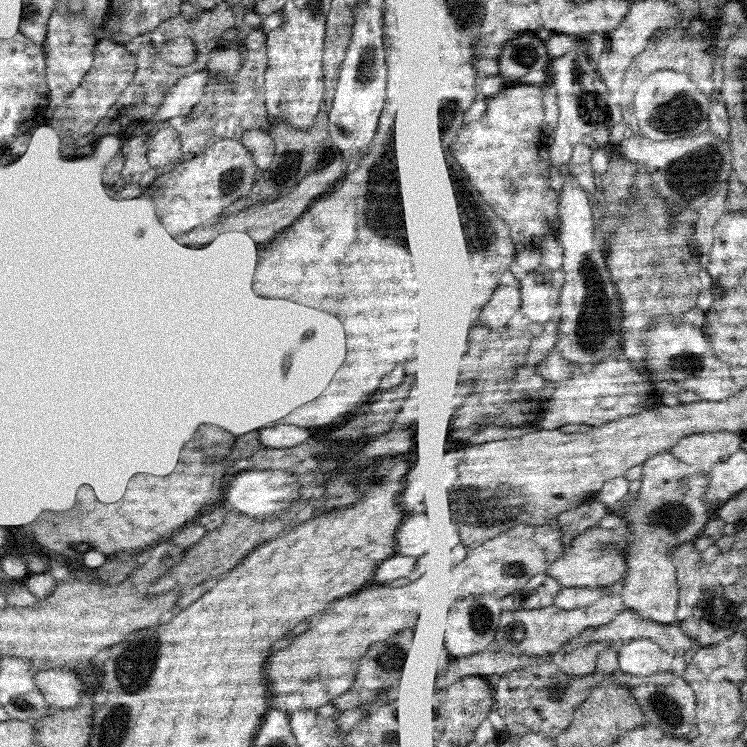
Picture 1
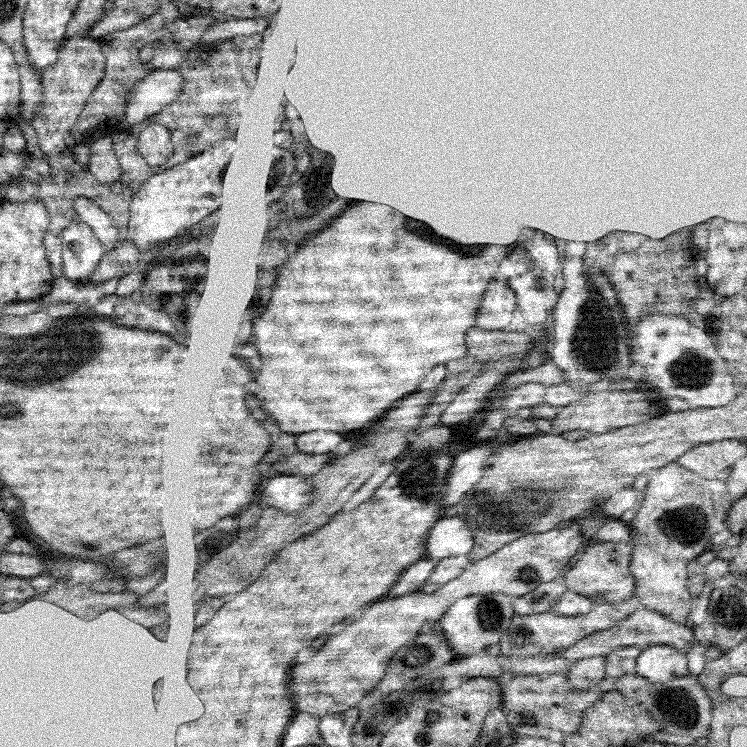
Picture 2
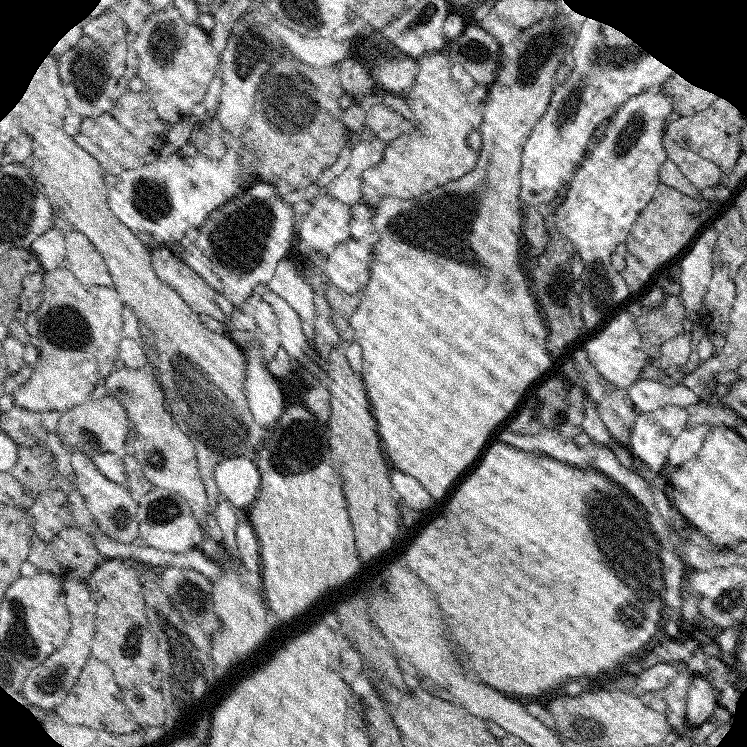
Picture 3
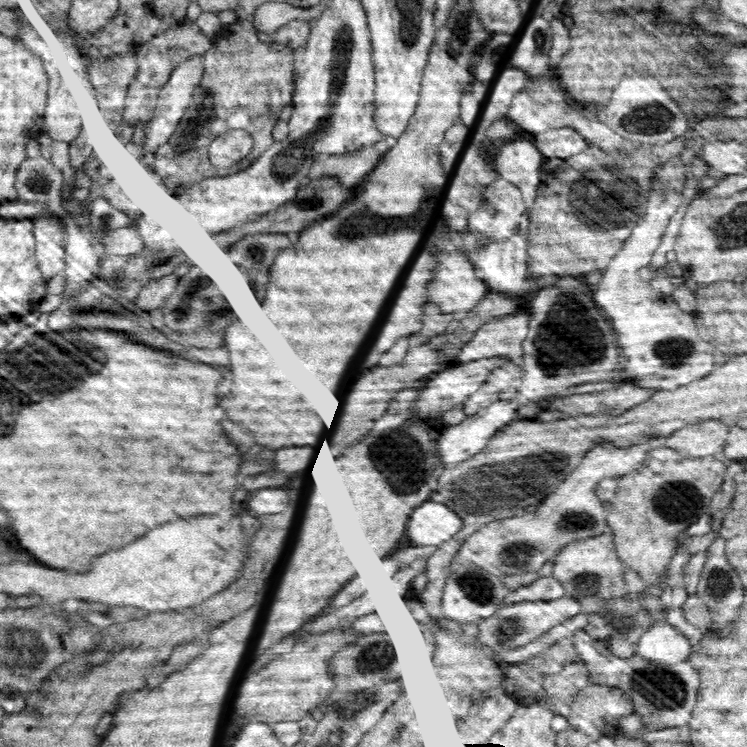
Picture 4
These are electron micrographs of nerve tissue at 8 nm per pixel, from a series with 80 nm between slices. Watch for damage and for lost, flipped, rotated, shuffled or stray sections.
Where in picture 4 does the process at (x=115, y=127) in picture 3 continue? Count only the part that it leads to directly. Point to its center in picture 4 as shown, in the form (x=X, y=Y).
(x=728, y=319)

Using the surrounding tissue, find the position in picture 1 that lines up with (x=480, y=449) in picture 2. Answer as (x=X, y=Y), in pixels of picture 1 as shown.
(x=466, y=445)

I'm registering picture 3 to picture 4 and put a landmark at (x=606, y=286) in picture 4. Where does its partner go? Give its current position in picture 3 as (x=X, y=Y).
(x=237, y=180)

